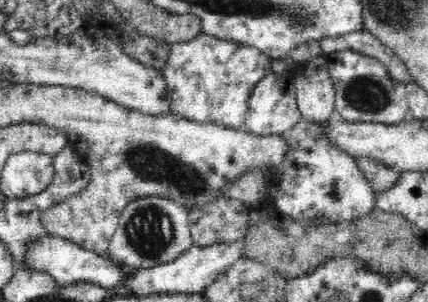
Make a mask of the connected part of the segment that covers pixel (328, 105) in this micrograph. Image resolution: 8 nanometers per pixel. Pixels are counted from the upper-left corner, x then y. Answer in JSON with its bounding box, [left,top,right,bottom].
[294,65,336,121]

